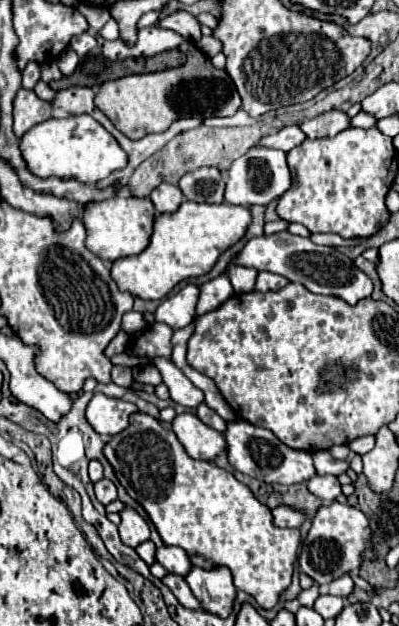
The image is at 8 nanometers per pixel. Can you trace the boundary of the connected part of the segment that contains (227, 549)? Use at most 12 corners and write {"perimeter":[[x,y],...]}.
{"perimeter":[[143,412],[103,454],[161,540],[271,610],[301,532]]}

